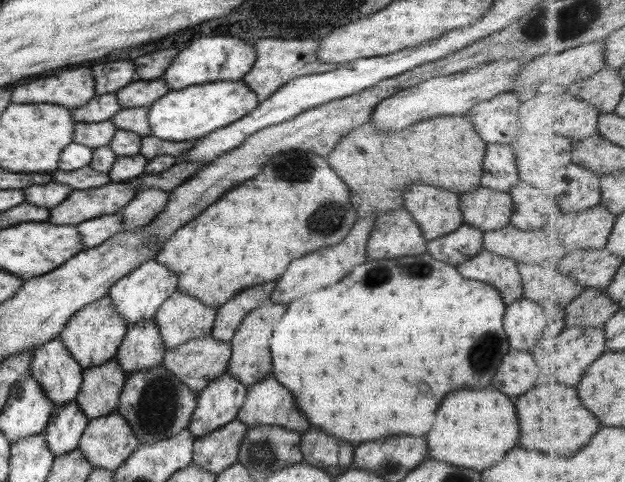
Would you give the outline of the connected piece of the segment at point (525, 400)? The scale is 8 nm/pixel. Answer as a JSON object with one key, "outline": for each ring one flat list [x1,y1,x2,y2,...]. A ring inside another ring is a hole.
{"outline":[[537,382,537,386,533,385,517,398,515,412,519,418,519,446,533,448,543,454,575,454,591,442,601,426,597,416,581,404,577,390,559,382]]}

